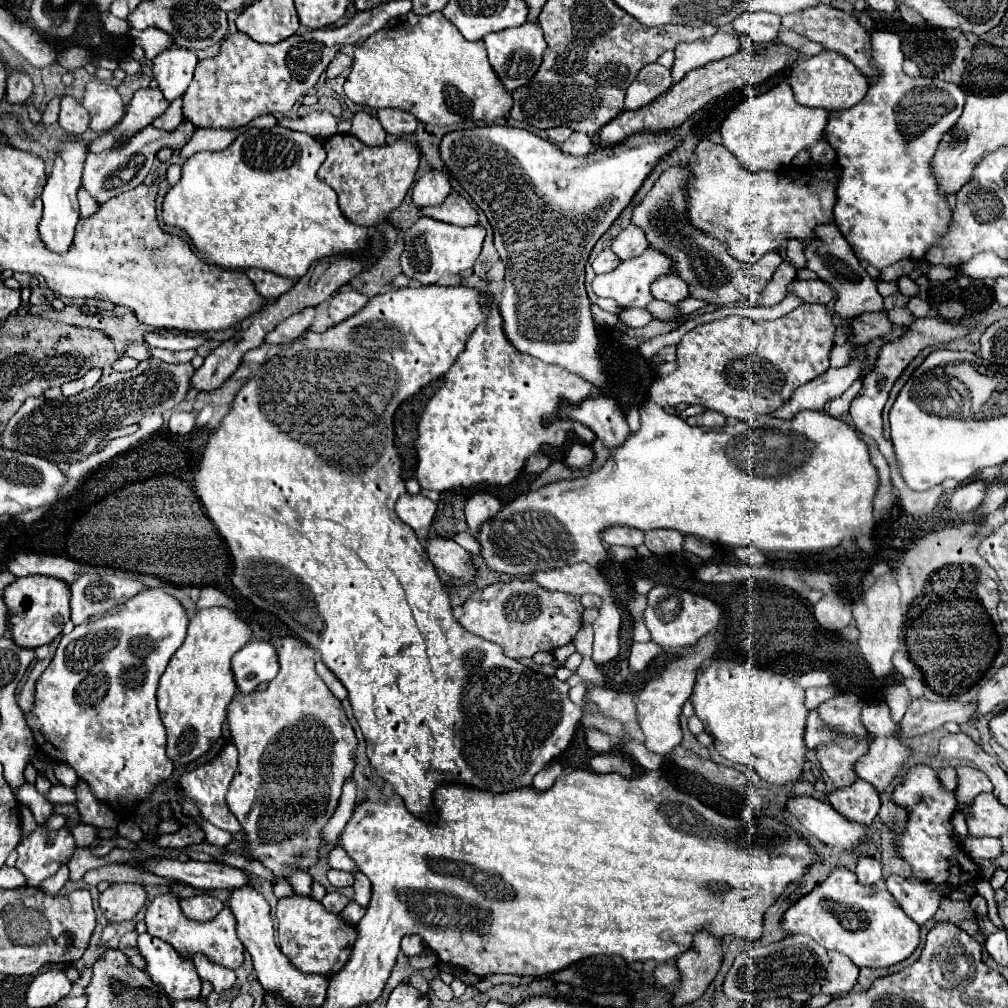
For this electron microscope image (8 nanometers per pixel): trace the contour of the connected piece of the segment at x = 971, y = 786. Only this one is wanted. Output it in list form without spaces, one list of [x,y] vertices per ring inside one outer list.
[[[960,766],[960,768],[956,768],[956,772],[958,772],[958,786],[956,786],[954,794],[956,794],[958,804],[962,804],[962,808],[970,806],[980,792],[992,792],[994,790],[988,776],[978,768]]]

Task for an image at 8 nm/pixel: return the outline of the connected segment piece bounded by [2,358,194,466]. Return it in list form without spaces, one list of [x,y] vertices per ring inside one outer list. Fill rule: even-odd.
[[[150,358],[146,362],[140,362],[134,370],[130,372],[114,372],[114,370],[104,370],[102,378],[98,380],[98,384],[78,396],[60,396],[56,400],[48,400],[48,398],[28,398],[22,408],[10,418],[8,426],[2,432],[2,446],[10,448],[10,450],[18,450],[24,454],[34,454],[34,456],[42,456],[44,460],[50,460],[58,466],[76,462],[76,460],[84,460],[88,458],[94,450],[100,450],[102,438],[106,436],[106,432],[116,430],[116,428],[124,428],[130,426],[134,422],[140,422],[146,414],[164,414],[166,410],[176,408],[190,392],[190,378],[194,374],[192,364],[168,364],[156,358]]]

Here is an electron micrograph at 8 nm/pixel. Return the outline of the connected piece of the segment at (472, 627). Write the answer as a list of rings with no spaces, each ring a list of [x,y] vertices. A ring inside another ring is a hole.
[[[512,580],[508,584],[490,584],[486,586],[480,594],[468,598],[462,606],[464,614],[460,616],[460,626],[480,638],[492,640],[496,644],[502,646],[504,654],[508,658],[530,658],[536,652],[542,650],[554,650],[560,648],[568,642],[574,640],[576,632],[582,626],[582,610],[584,606],[580,604],[580,596],[572,596],[572,594],[564,594],[564,592],[550,592],[542,586],[538,586],[536,582],[520,582],[520,580]]]

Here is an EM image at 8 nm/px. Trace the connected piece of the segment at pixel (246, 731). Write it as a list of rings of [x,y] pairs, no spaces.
[[[290,636],[272,638],[270,642],[278,652],[278,676],[266,686],[266,690],[256,690],[248,696],[238,694],[228,704],[228,728],[234,746],[240,752],[240,764],[226,792],[226,806],[238,818],[242,832],[246,834],[250,856],[264,864],[274,878],[278,878],[272,884],[272,892],[286,898],[294,894],[288,876],[296,870],[308,870],[308,864],[316,866],[318,862],[322,830],[342,798],[344,782],[352,778],[358,740],[340,700],[328,690],[324,680],[314,670],[316,652]]]

